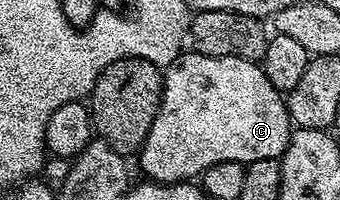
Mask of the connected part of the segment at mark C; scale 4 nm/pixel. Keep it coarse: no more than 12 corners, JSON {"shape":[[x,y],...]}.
{"shape":[[258,63],[165,68],[143,176],[281,160],[292,124]]}

